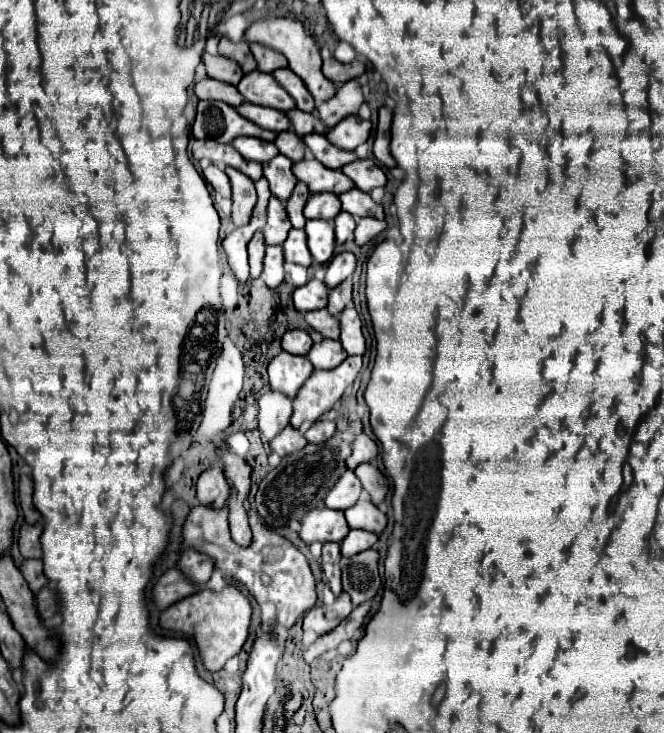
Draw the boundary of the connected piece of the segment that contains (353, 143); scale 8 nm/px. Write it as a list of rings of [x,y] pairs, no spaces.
[[[350,115],[350,117],[342,119],[336,127],[332,127],[326,133],[326,137],[332,145],[346,149],[346,151],[354,151],[358,145],[366,143],[366,139],[370,137],[370,129],[372,129],[370,121],[364,121],[356,115]]]

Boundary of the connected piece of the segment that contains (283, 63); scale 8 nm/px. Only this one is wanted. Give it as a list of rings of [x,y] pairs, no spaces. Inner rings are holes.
[[[250,43],[250,51],[258,61],[258,69],[264,73],[272,73],[280,67],[288,67],[288,61],[284,59],[284,55],[270,49],[270,47],[264,47],[260,43]]]

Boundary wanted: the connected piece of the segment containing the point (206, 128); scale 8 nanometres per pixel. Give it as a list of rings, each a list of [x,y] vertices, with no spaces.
[[[200,101],[196,111],[196,121],[192,127],[196,139],[214,139],[216,143],[230,143],[240,135],[258,137],[264,141],[274,141],[276,133],[258,127],[256,123],[238,115],[234,107],[224,101]]]

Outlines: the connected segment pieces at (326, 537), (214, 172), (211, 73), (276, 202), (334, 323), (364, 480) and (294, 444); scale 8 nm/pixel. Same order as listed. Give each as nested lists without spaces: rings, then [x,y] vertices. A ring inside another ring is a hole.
[[[322,507],[322,509],[310,511],[308,517],[302,521],[300,539],[306,545],[310,545],[314,541],[340,543],[348,535],[348,531],[350,531],[350,527],[344,519],[344,511],[334,511],[334,509]]]
[[[208,165],[202,173],[204,173],[204,177],[206,177],[208,185],[210,185],[216,193],[220,193],[222,197],[230,197],[230,183],[228,183],[228,175],[224,173],[224,169],[222,169],[222,167],[218,167],[218,165]]]
[[[204,53],[202,61],[206,65],[208,77],[212,77],[212,79],[226,81],[230,85],[238,85],[240,79],[244,77],[244,71],[240,69],[240,65],[236,61],[232,61],[232,59],[222,57],[222,55],[208,55],[208,53]]]
[[[270,197],[268,223],[264,227],[266,245],[282,245],[290,229],[292,229],[292,225],[290,225],[290,219],[288,219],[288,213],[286,213],[286,205],[280,199]]]
[[[326,309],[306,313],[306,321],[310,323],[312,329],[316,329],[318,333],[322,333],[328,339],[338,339],[340,337],[340,321],[338,321],[338,317],[330,315]]]
[[[362,463],[362,465],[358,465],[354,473],[358,475],[362,487],[370,493],[372,503],[374,503],[374,505],[380,505],[380,503],[386,499],[388,491],[390,491],[388,479],[386,479],[386,477],[378,471],[378,467],[372,465],[372,463]]]
[[[288,425],[280,435],[276,435],[270,441],[270,449],[280,457],[290,455],[292,451],[300,451],[304,447],[306,447],[306,437],[300,431],[296,431],[292,425]]]

